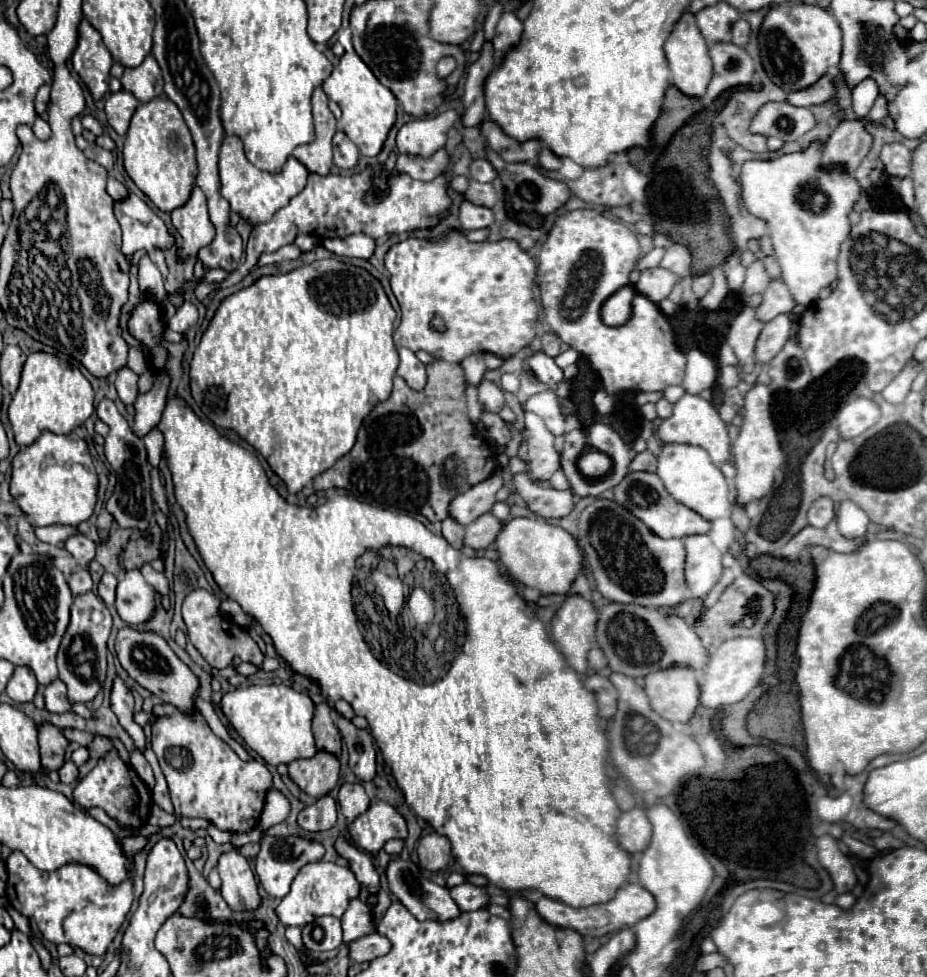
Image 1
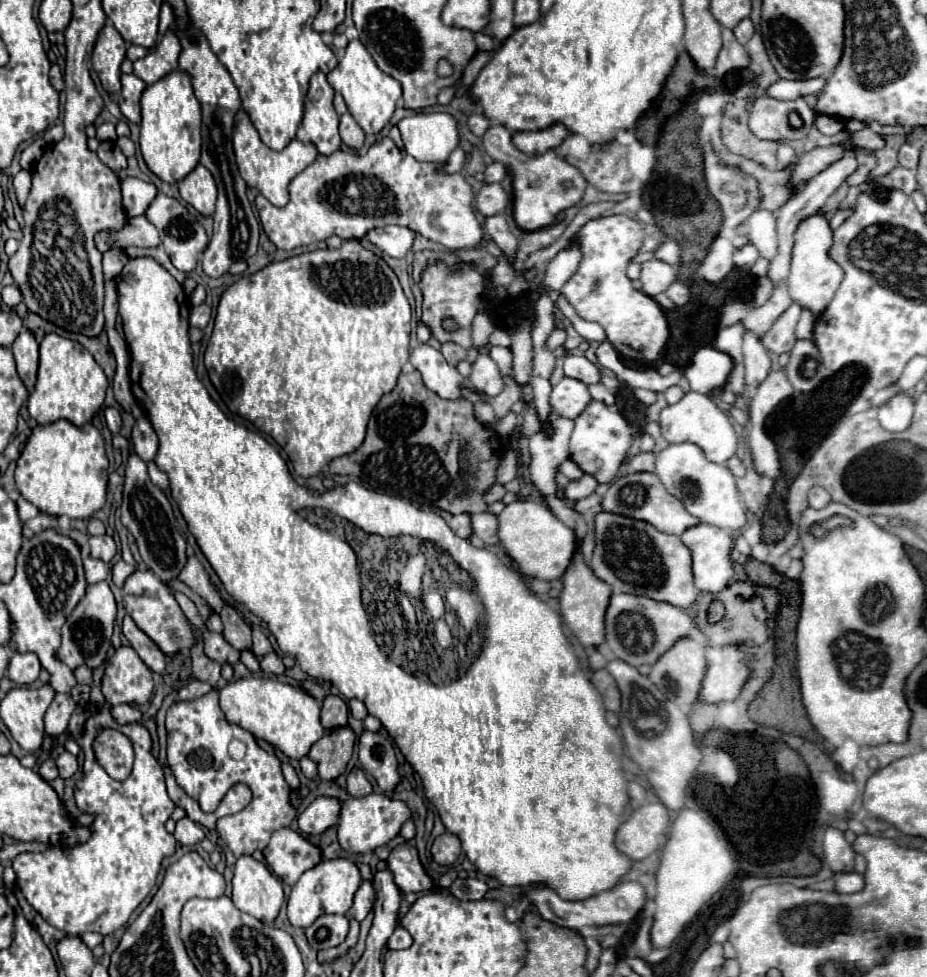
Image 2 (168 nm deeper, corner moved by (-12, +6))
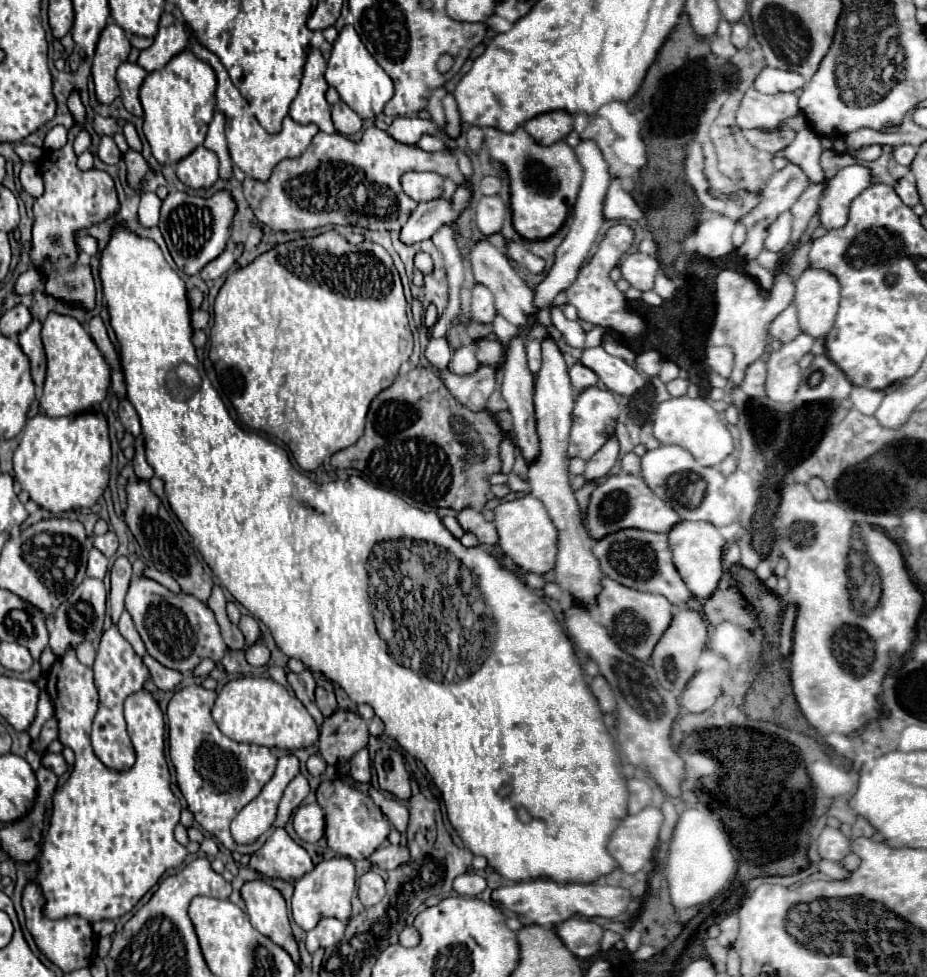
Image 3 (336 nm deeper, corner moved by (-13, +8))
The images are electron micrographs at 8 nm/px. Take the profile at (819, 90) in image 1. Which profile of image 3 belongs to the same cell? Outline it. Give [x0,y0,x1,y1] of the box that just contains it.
[754,68,806,94]

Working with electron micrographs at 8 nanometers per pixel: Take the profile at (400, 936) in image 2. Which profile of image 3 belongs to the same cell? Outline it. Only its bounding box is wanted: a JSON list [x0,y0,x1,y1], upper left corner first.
[398,928,420,946]

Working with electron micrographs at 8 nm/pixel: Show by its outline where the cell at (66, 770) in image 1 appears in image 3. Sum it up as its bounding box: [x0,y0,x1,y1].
[42,754,68,776]

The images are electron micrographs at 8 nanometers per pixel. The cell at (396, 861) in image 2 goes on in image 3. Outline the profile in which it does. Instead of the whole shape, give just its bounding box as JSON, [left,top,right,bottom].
[370,844,410,870]

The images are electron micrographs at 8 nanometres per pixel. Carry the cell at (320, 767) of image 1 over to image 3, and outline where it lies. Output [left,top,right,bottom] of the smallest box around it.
[318,710,368,766]

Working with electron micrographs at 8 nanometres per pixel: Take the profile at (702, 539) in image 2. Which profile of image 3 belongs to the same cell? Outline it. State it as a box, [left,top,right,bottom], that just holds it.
[668,522,726,598]

